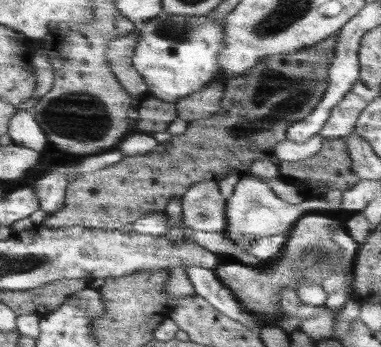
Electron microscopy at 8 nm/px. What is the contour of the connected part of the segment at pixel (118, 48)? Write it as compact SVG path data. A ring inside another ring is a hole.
M139 28L123 37L116 37L106 43L106 57L110 61L110 71L126 91L138 101L148 93L148 85L134 68L132 56L137 49L141 33Z

